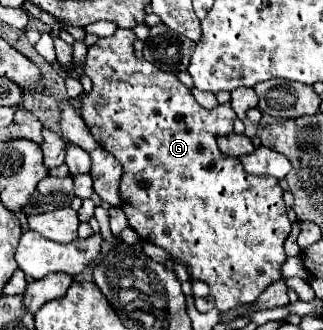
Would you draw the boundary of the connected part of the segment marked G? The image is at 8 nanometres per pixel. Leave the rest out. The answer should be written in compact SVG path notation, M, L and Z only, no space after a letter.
M117 30L113 36L97 40L89 48L87 60L85 60L85 74L91 78L93 90L91 92L83 92L79 96L81 118L85 120L91 136L95 138L95 142L103 150L111 152L121 162L121 166L123 166L123 180L121 180L121 188L119 188L121 210L125 212L125 216L129 220L129 226L141 236L141 240L157 244L163 250L167 250L177 264L183 264L185 268L189 268L189 274L195 280L201 280L201 282L205 282L209 286L211 296L215 298L215 304L217 304L217 308L221 312L225 312L229 308L235 308L239 304L245 304L245 302L253 302L253 300L259 298L259 294L269 284L273 284L273 282L277 282L281 278L281 264L287 258L285 250L283 250L283 242L285 242L285 238L291 232L291 220L287 218L287 210L285 210L285 202L283 202L283 190L281 190L281 186L279 186L279 182L275 178L271 178L271 176L263 176L263 178L251 176L251 174L247 174L243 170L239 160L233 160L233 158L221 154L221 150L217 146L217 138L231 134L233 132L233 120L237 118L233 108L231 108L231 104L229 102L227 104L219 104L213 110L207 110L207 108L199 106L197 100L193 98L193 94L189 92L189 88L185 88L175 74L161 72L151 62L135 56L135 50L133 50L133 42L135 40L137 40L137 36L135 36L133 30Z

